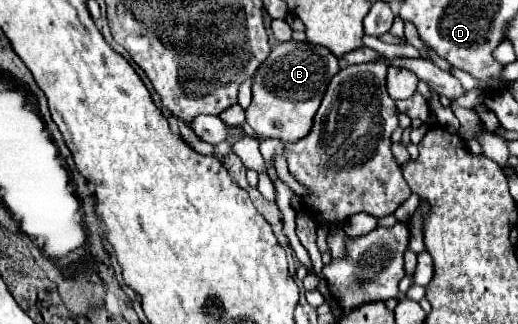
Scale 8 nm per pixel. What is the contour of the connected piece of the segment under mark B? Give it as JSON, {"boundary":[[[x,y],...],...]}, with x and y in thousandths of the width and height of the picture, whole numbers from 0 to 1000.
{"boundary":[[[541,133],[498,207],[486,269],[486,318],[475,336],[475,373],[498,429],[579,435],[602,398],[602,367],[618,330],[637,244],[656,219],[653,176],[629,145],[595,133]]]}

